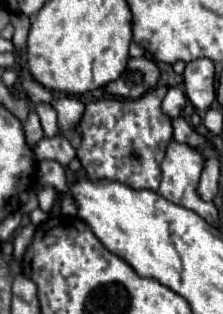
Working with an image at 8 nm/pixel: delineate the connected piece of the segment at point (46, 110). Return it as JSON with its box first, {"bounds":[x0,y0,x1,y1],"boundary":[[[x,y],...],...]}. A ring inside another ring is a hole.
{"bounds":[34,102,62,138],"boundary":[[[38,102],[38,104],[34,104],[34,110],[36,110],[36,112],[38,112],[38,116],[40,116],[44,136],[52,138],[52,136],[62,134],[62,132],[60,132],[60,128],[58,128],[56,112],[54,112],[54,108],[52,108],[50,104],[46,104],[46,102]]]}

